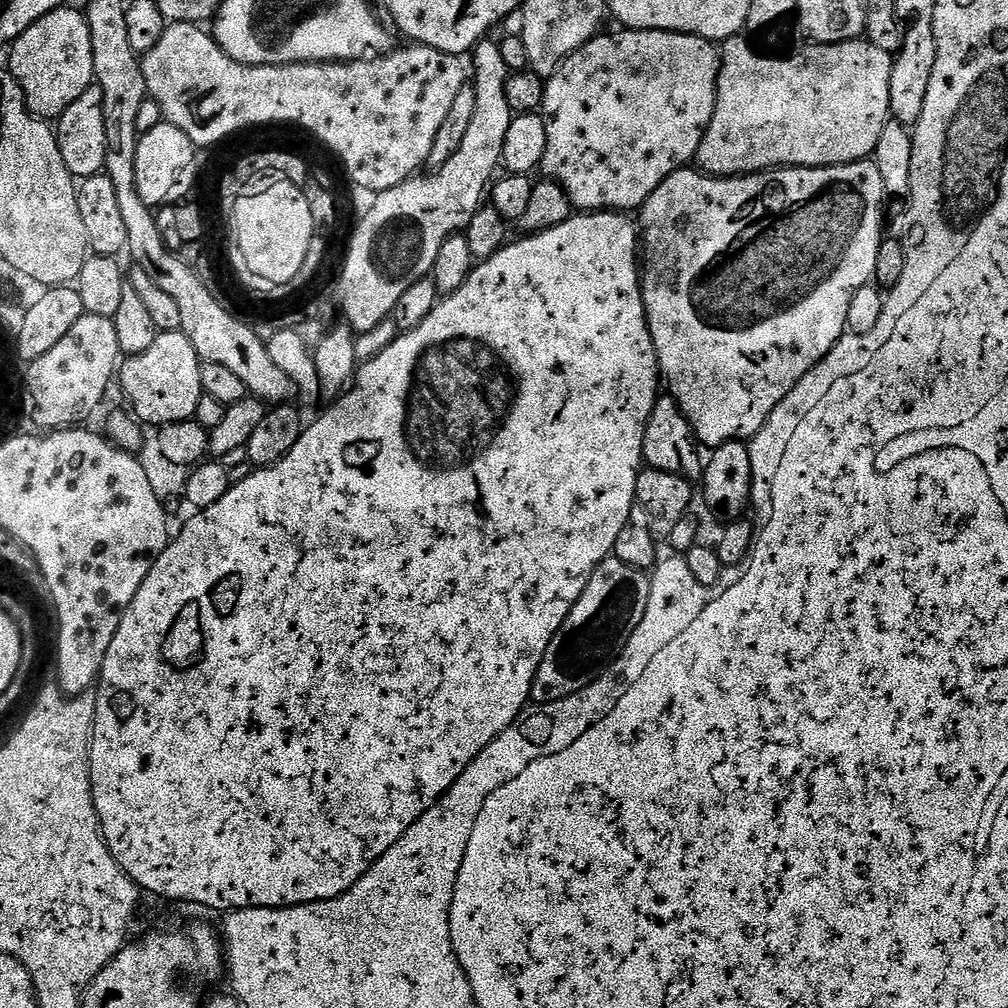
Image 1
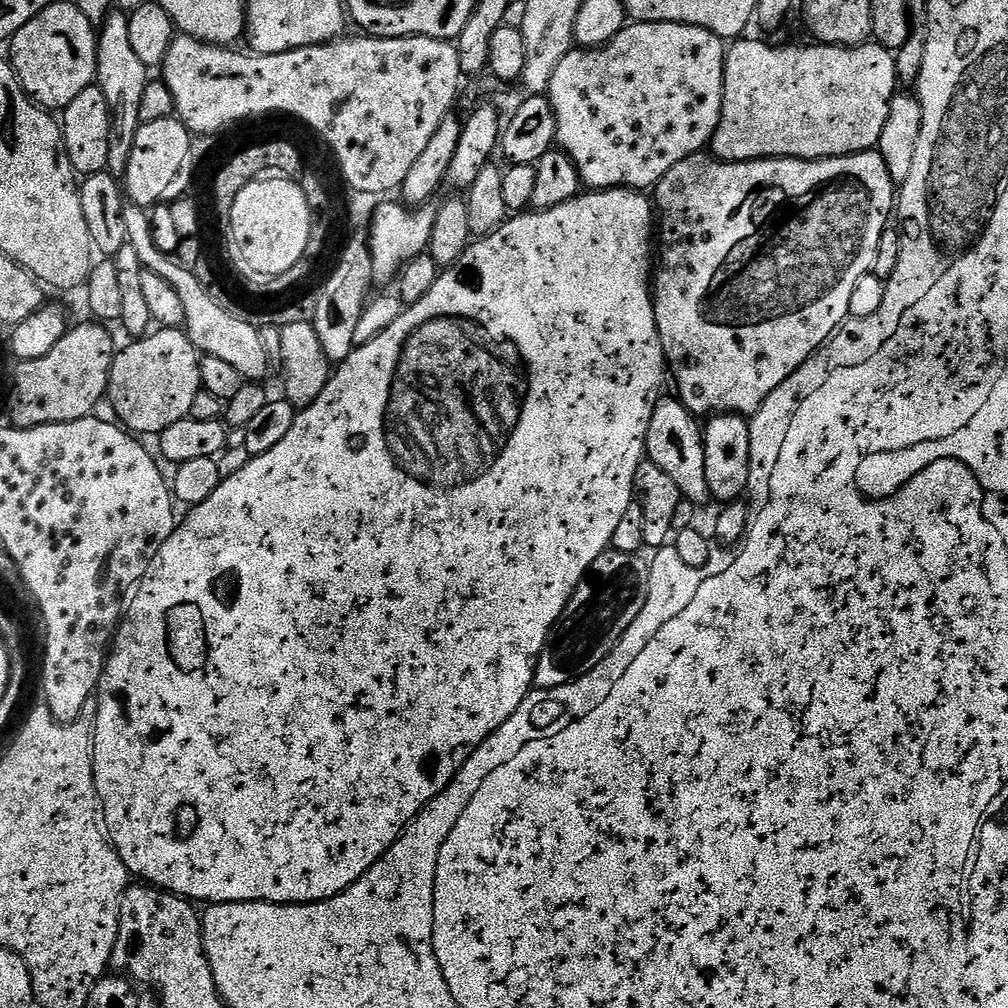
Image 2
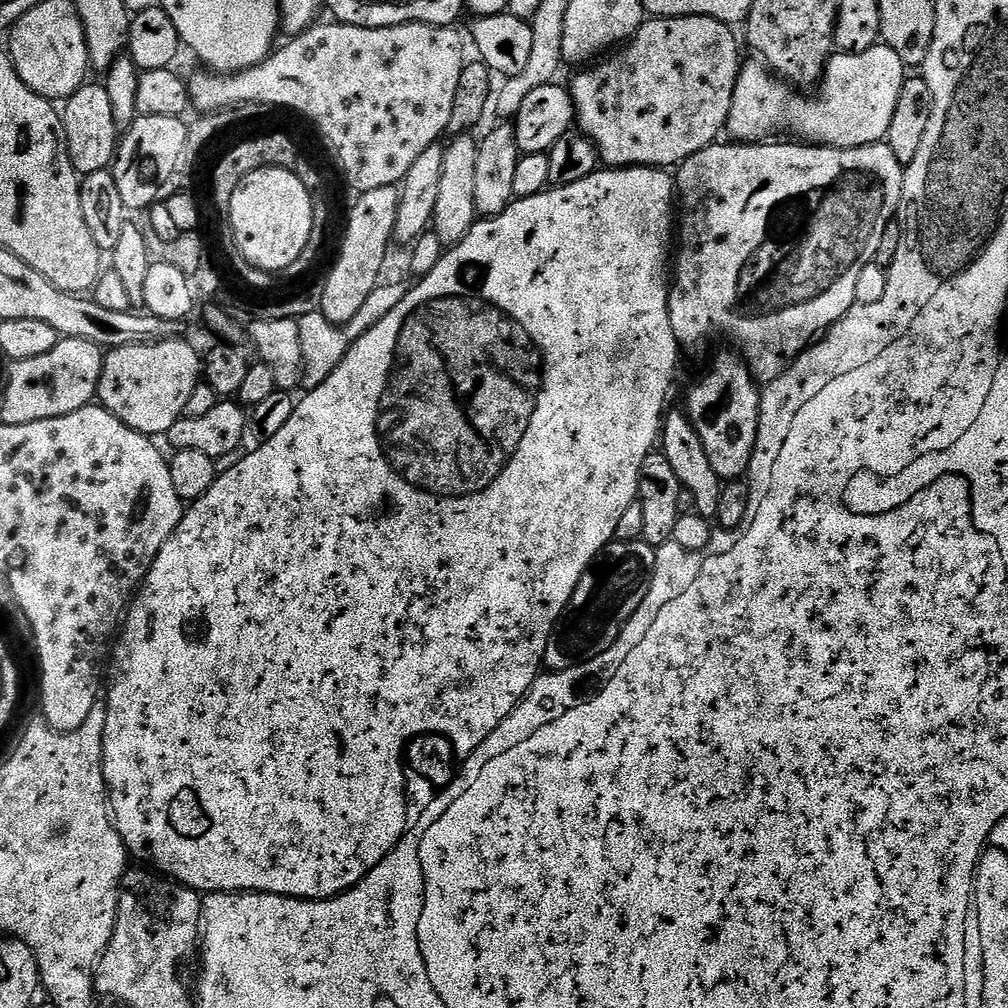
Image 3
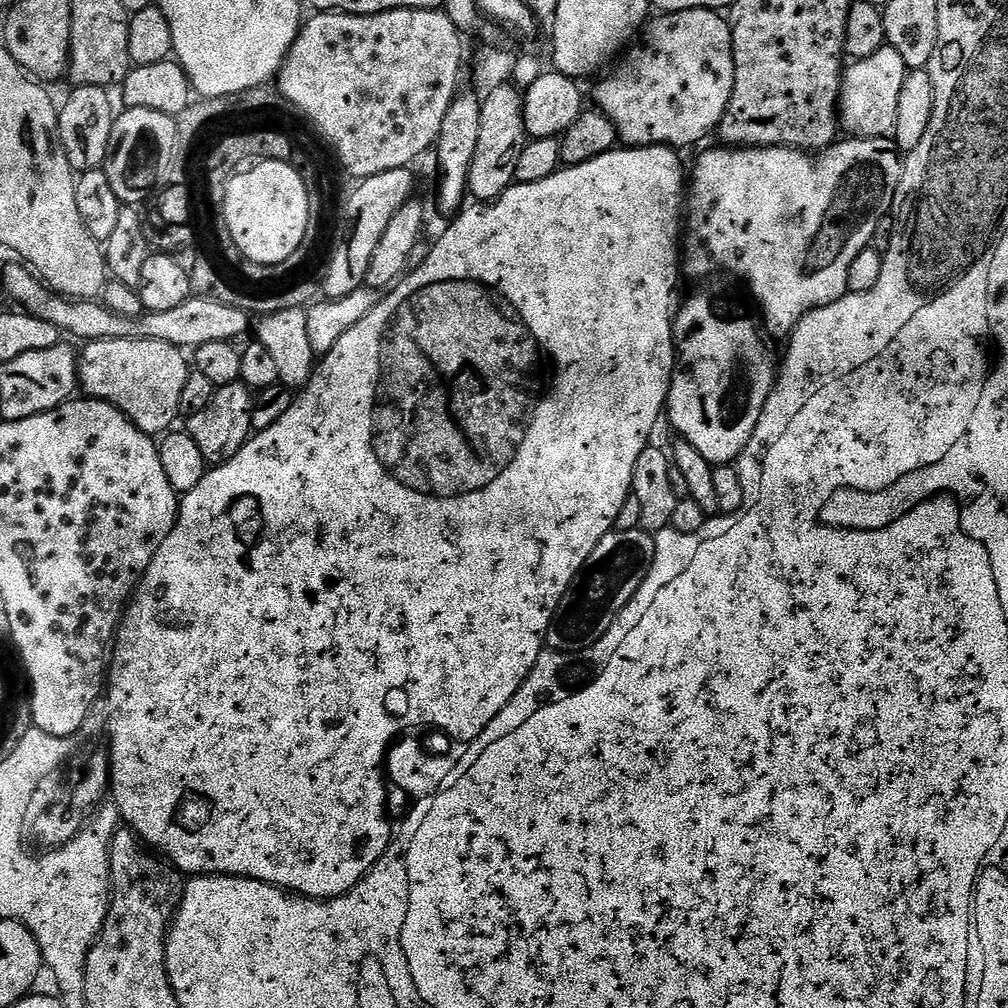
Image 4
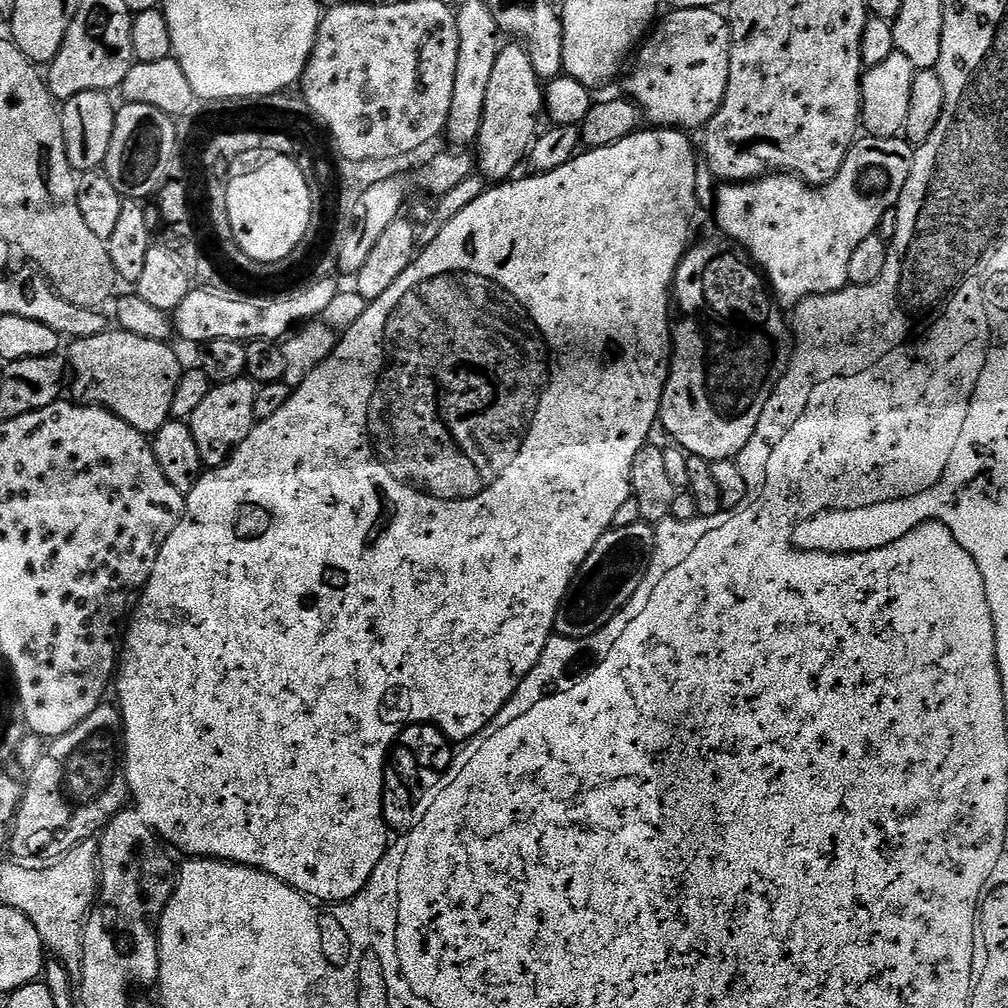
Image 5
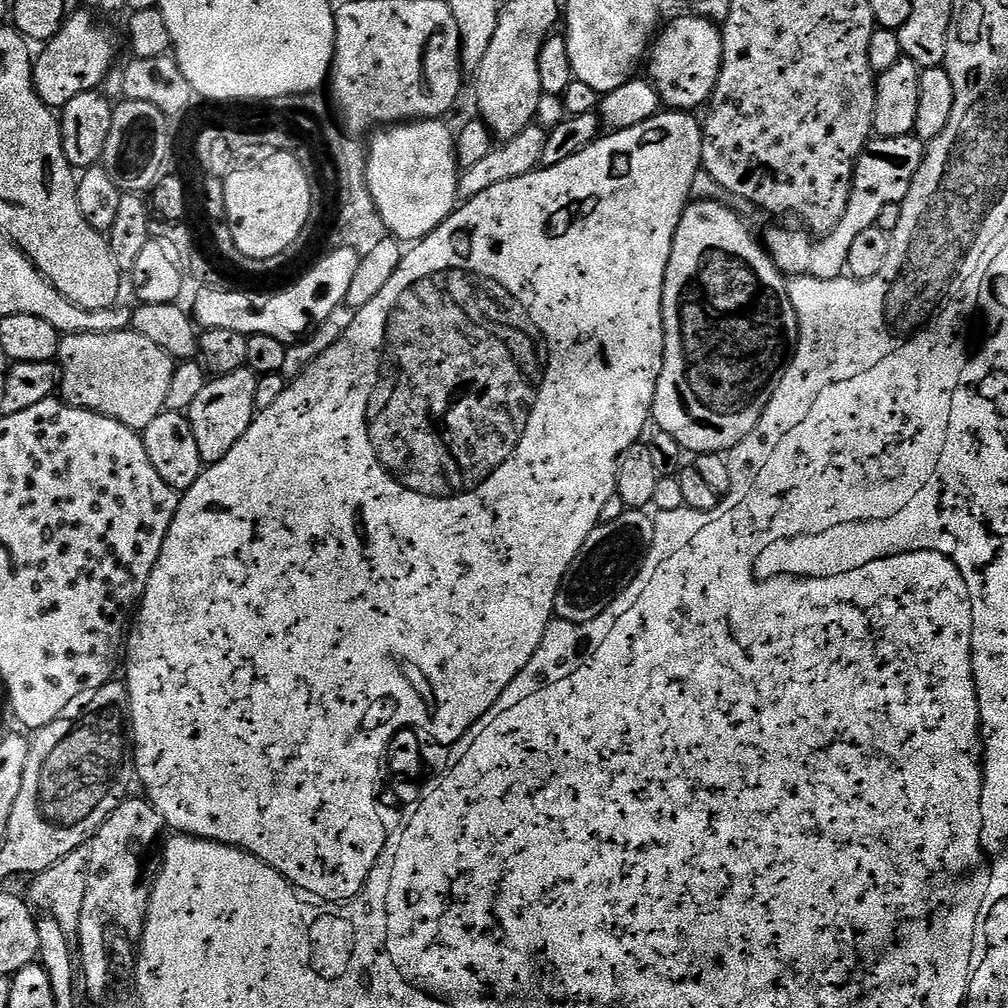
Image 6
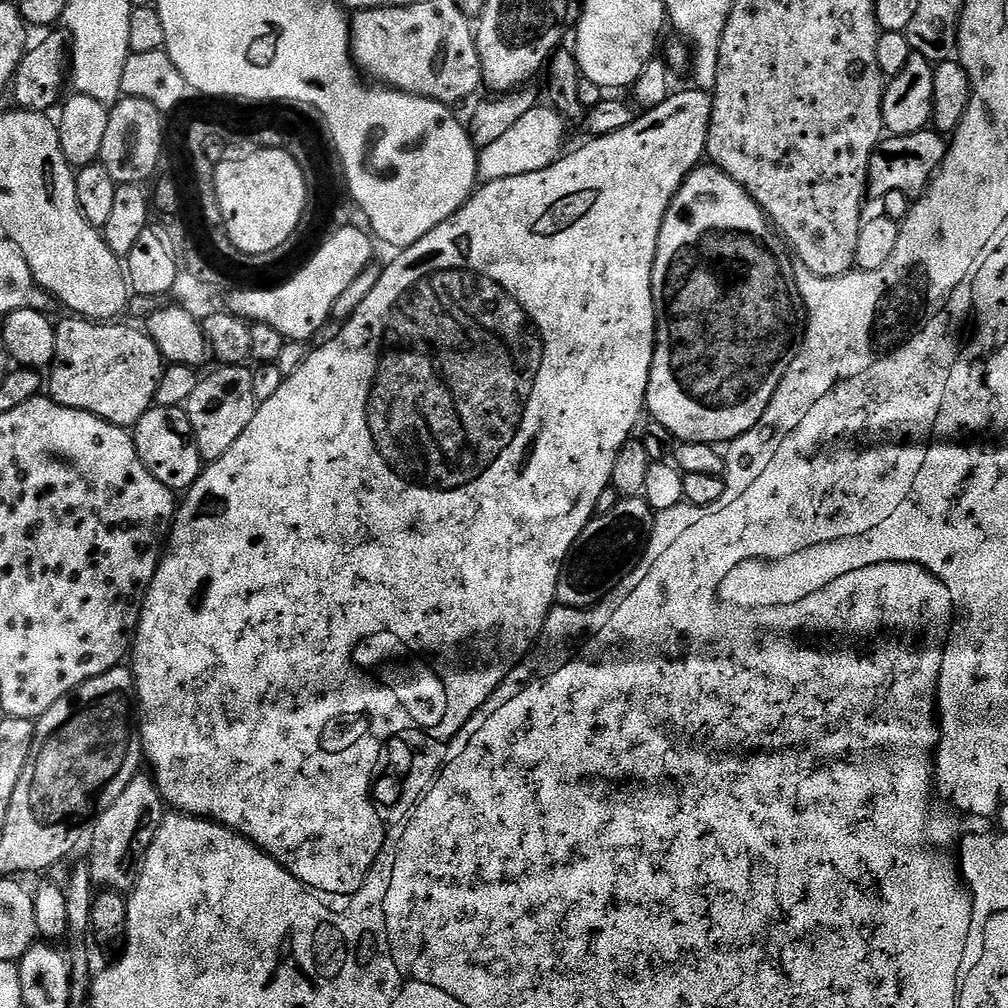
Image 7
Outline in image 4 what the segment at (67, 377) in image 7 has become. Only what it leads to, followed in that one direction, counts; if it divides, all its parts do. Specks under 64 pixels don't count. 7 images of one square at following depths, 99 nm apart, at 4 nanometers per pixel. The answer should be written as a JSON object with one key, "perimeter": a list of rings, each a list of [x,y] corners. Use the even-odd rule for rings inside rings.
{"perimeter":[[[137,339],[94,340],[85,343],[83,348],[79,387],[83,391],[85,388],[91,399],[114,405],[129,422],[150,437],[159,437],[173,427],[171,424],[180,416],[182,389],[186,387],[190,371],[189,357],[187,360],[181,349],[166,342]]]}

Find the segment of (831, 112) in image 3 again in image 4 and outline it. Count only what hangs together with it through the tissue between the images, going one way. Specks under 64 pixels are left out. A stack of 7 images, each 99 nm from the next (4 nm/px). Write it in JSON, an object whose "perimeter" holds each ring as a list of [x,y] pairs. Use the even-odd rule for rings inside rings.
{"perimeter":[[[884,47],[870,58],[849,63],[844,69],[844,85],[840,91],[838,120],[849,137],[888,138],[896,131],[898,118],[898,94],[902,94],[902,82],[906,69],[898,50]]]}

